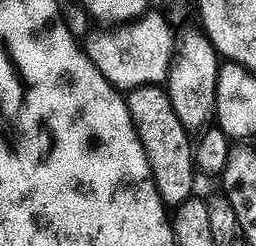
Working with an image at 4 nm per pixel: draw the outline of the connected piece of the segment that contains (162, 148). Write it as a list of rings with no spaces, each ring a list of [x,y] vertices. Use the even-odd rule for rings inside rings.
[[[145,85],[143,89],[129,90],[125,102],[130,109],[130,117],[134,120],[134,127],[138,131],[138,138],[142,141],[146,158],[150,161],[150,171],[162,201],[168,207],[182,205],[196,193],[195,146],[192,144],[191,134],[184,127],[184,123],[180,123],[172,107],[169,92],[157,85]]]

